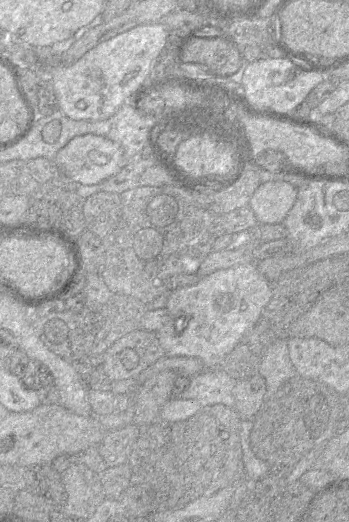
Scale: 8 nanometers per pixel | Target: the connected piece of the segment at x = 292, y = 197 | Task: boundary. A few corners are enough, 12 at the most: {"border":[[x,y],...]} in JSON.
{"border":[[275,178],[264,181],[249,208],[258,224],[283,223],[298,188]]}

